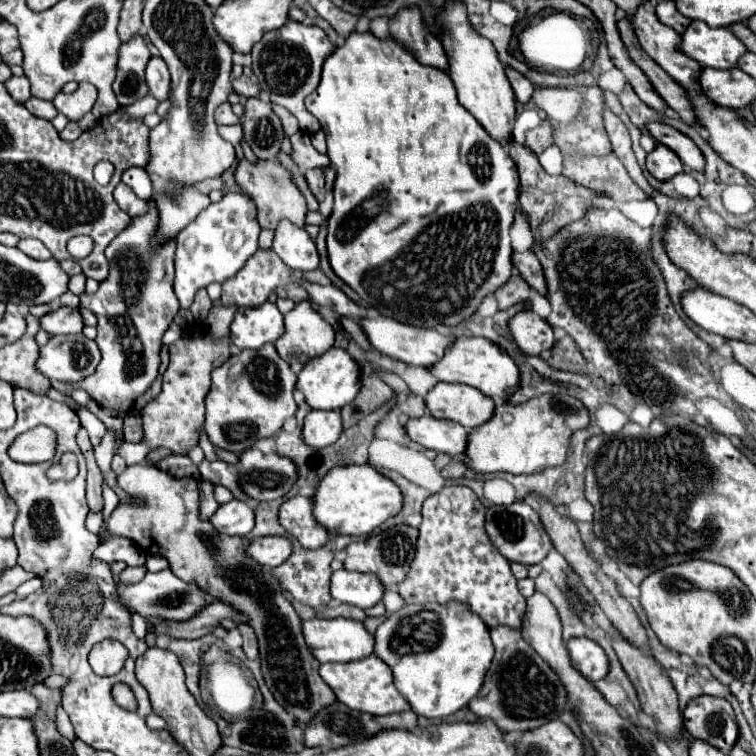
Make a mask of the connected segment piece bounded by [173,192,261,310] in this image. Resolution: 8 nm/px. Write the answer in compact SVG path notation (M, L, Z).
M225 194L219 202L209 204L201 214L197 214L197 218L193 222L187 224L187 228L181 230L181 234L177 234L177 254L175 254L175 294L177 300L181 304L181 310L187 310L199 288L205 288L211 282L223 282L227 278L231 278L233 274L237 274L237 270L245 264L245 260L259 248L257 246L257 238L259 238L261 226L255 220L255 204L249 196L245 194Z

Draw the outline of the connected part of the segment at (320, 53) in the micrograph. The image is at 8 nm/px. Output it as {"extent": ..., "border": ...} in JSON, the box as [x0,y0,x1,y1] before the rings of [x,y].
{"extent":[251,20,333,134],"border":[[[289,20],[281,30],[267,32],[251,52],[253,74],[259,78],[261,90],[271,94],[269,98],[273,104],[285,106],[299,120],[301,130],[305,130],[307,134],[317,132],[321,126],[317,124],[317,118],[313,118],[313,114],[307,112],[305,98],[319,86],[321,66],[331,50],[333,50],[333,44],[329,42],[327,34],[319,26],[307,26],[307,24]]]}

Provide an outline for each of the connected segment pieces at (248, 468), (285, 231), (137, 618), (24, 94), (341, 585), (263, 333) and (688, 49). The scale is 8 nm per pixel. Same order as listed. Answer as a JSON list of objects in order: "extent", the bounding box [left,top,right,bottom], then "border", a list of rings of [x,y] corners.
[{"extent":[237,448,297,502],"border":[[[247,448],[237,462],[241,490],[257,502],[269,502],[285,496],[297,480],[295,464],[277,454],[263,454]]]},{"extent":[273,220,319,272],"border":[[[281,220],[281,224],[277,224],[273,252],[293,270],[305,272],[315,270],[319,266],[315,242],[303,228],[289,224],[289,220]]]},{"extent":[131,610,147,640],"border":[[[131,610],[131,620],[133,620],[133,632],[137,634],[137,637],[141,640],[145,639],[147,632],[147,620],[139,614],[139,612],[135,612],[135,610]]]},{"extent":[5,76,31,104],"border":[[[13,76],[5,82],[5,88],[7,92],[13,96],[13,100],[17,100],[19,104],[25,104],[25,100],[31,98],[31,92],[29,92],[29,80],[25,76]]]},{"extent":[331,570,385,608],"border":[[[337,570],[331,574],[331,596],[337,602],[345,602],[357,608],[375,606],[385,588],[375,574],[359,574],[349,570]]]},{"extent":[231,302,283,348],"border":[[[265,302],[257,308],[239,308],[231,322],[231,342],[237,348],[261,348],[267,342],[275,342],[283,332],[283,316],[275,304]]]},{"extent":[681,22,747,68],"border":[[[691,22],[683,34],[681,50],[701,66],[735,68],[747,48],[729,32],[729,28],[709,28],[701,22]]]}]

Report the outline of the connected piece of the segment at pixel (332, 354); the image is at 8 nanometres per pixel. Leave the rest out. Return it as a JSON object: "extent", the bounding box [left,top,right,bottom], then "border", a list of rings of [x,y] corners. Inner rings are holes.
{"extent":[295,348,361,410],"border":[[[331,348],[323,356],[309,360],[297,376],[295,388],[303,392],[305,402],[313,410],[341,410],[343,406],[351,404],[357,396],[361,382],[359,382],[359,364],[347,354],[347,350]]]}

